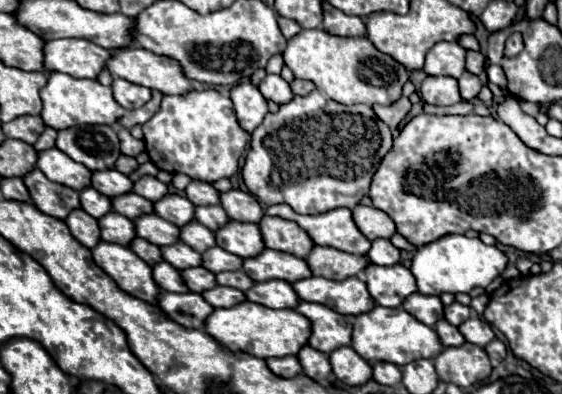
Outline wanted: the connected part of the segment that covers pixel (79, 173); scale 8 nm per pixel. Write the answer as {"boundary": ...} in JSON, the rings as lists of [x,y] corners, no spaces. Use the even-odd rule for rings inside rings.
{"boundary":[[[57,148],[39,152],[37,168],[51,182],[59,182],[59,184],[63,184],[67,188],[73,188],[77,192],[91,186],[93,172],[87,166],[81,166],[81,164],[73,162],[67,154],[61,154],[61,150],[57,150]]]}

